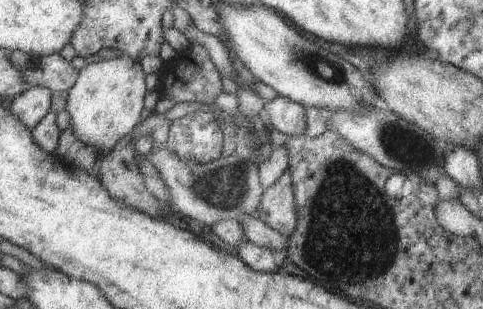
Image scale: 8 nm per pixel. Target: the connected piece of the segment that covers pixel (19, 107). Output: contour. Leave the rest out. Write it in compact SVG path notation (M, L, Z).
M29 88L17 98L13 98L9 110L29 128L29 132L37 126L37 122L49 114L53 92L49 88Z

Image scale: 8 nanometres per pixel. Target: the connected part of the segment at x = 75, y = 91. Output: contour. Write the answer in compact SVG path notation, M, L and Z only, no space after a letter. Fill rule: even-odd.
M123 54L113 60L103 60L97 64L87 64L79 70L77 82L67 94L65 110L71 118L73 134L99 150L99 154L111 152L119 146L125 134L131 134L139 124L139 116L143 110L143 98L147 94L145 76L141 70L141 62L133 58L125 58Z

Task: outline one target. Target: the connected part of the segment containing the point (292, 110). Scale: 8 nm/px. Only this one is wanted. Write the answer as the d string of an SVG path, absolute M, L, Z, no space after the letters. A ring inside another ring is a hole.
M275 96L271 102L263 104L263 114L269 118L269 124L283 132L285 136L301 136L307 126L307 116L305 116L305 106L283 98Z

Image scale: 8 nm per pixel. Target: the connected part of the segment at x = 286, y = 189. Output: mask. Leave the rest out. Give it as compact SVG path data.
M289 168L269 188L263 190L257 216L285 238L289 238L297 228L297 210Z

